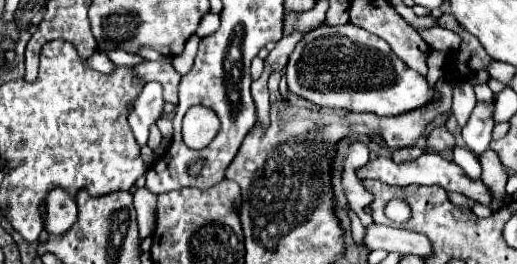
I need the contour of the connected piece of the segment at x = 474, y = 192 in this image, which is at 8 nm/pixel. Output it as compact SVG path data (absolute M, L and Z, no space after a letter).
M426 153L418 161L412 161L412 163L394 163L390 157L378 157L378 159L370 159L366 163L366 167L360 167L356 173L362 179L370 177L370 179L378 179L378 181L384 181L388 185L400 185L400 187L406 187L412 183L416 183L416 185L440 185L446 191L458 191L458 193L478 201L484 207L492 207L492 191L482 183L482 179L470 179L454 161L448 161L436 153Z

